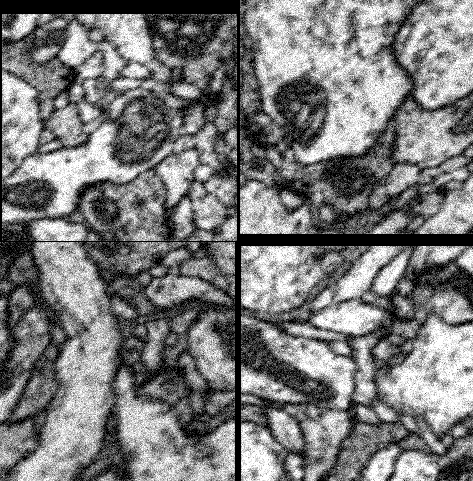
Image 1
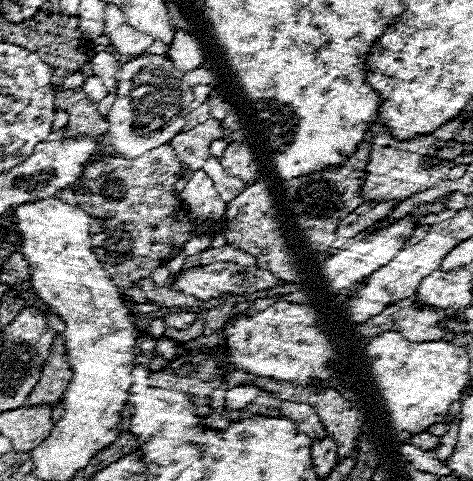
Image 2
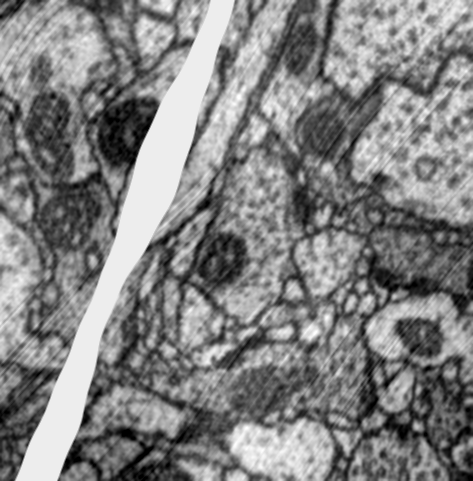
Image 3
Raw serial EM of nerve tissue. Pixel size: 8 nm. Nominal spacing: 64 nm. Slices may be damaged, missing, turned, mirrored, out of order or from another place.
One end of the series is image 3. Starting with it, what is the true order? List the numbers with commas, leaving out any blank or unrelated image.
3, 2, 1

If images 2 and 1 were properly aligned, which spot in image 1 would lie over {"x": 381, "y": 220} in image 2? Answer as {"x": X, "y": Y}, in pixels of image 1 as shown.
{"x": 402, "y": 191}

